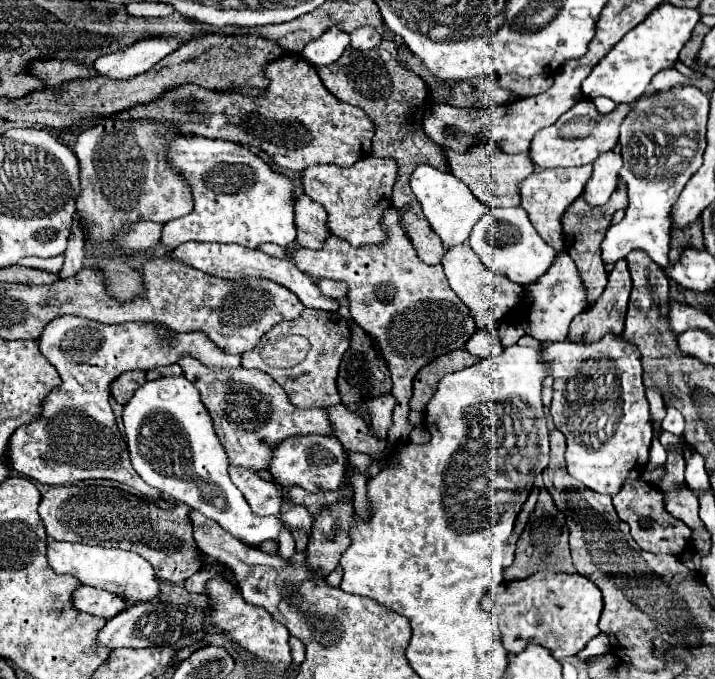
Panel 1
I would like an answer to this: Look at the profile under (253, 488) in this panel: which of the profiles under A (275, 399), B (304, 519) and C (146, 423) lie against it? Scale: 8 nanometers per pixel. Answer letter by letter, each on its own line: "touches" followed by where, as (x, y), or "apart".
A: touches (245, 466)
B: touches (281, 505)
C: touches (245, 497)

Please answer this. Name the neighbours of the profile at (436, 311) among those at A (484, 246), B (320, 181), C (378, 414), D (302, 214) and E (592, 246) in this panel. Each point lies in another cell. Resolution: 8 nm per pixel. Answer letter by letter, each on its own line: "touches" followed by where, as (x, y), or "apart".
A: apart
B: touches (369, 244)
C: touches (391, 414)
D: touches (319, 248)
E: apart

